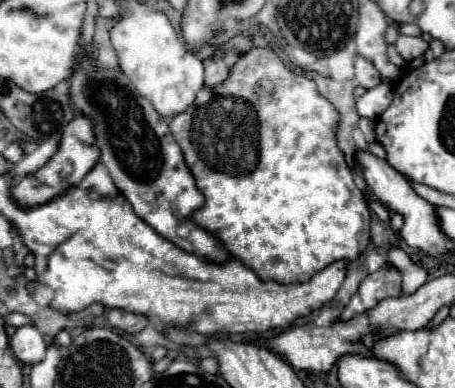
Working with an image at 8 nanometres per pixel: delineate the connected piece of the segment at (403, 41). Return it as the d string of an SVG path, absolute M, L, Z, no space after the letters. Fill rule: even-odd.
M399 35L397 43L397 53L405 59L405 61L413 61L415 57L423 55L427 49L427 41L423 41L421 37L407 37L407 35Z

